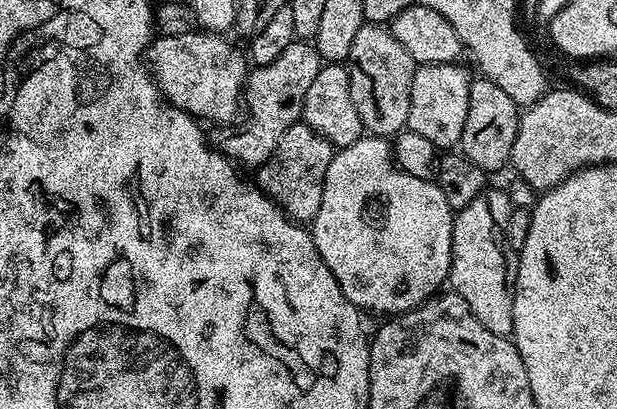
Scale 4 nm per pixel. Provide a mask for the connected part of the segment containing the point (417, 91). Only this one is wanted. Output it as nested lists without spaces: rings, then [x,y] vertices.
[[[426,63],[413,72],[411,109],[408,130],[427,137],[438,149],[453,149],[461,142],[463,124],[467,122],[471,75],[457,63]]]

